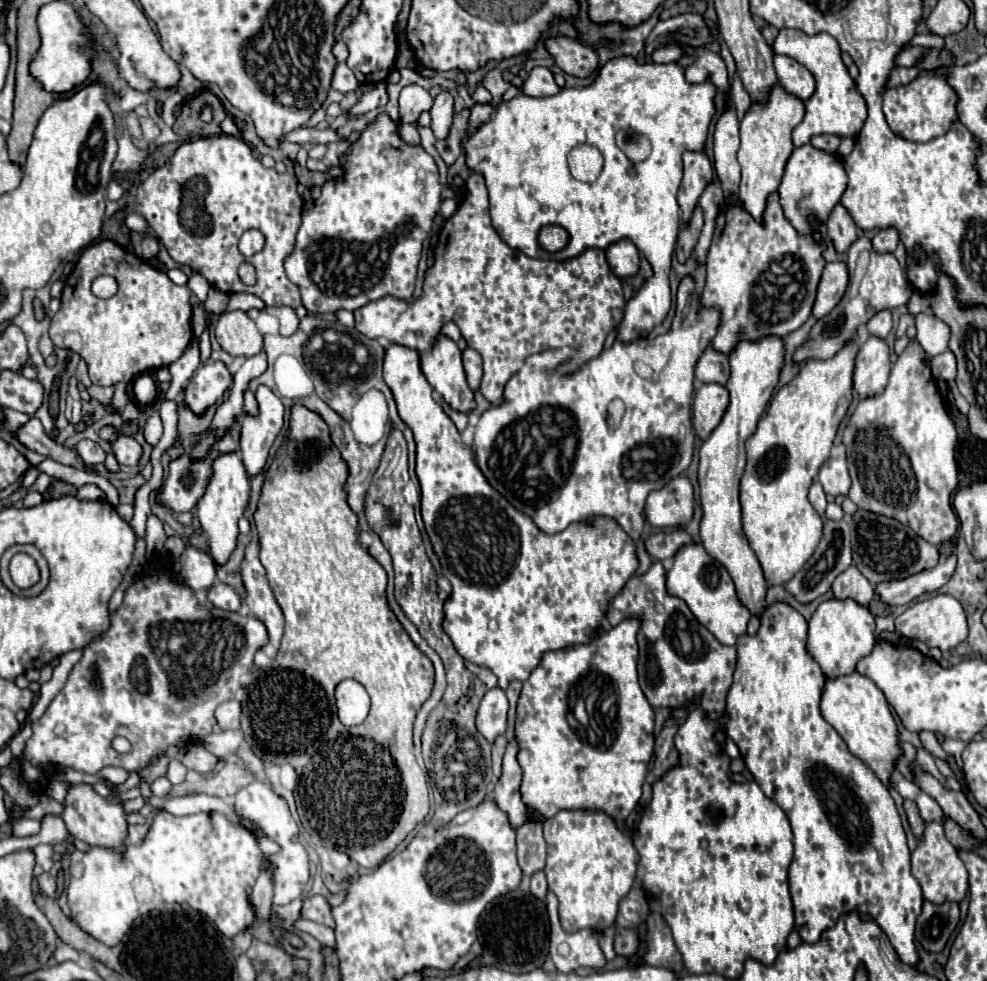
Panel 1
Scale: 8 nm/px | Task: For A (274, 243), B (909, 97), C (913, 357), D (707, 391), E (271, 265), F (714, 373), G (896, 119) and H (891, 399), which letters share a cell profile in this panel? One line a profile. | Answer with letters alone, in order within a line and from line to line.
A E
B G
C H
D
F

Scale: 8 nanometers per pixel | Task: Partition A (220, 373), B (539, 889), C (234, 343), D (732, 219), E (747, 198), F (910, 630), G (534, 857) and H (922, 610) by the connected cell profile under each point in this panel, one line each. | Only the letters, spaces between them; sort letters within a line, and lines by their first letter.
A
B
C
D
E
F H
G

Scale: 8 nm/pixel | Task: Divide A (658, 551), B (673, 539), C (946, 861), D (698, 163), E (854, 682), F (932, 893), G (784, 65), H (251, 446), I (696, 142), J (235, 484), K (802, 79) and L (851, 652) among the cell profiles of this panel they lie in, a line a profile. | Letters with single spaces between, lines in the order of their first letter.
A B
C F
D
E
G K
H
I
J
L

